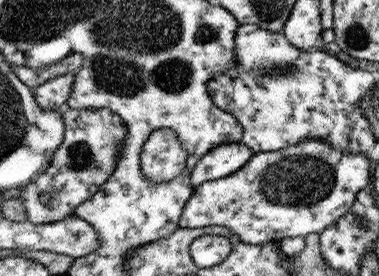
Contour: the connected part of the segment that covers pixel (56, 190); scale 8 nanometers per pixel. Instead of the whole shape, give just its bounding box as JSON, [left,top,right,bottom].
[19,109,127,225]

